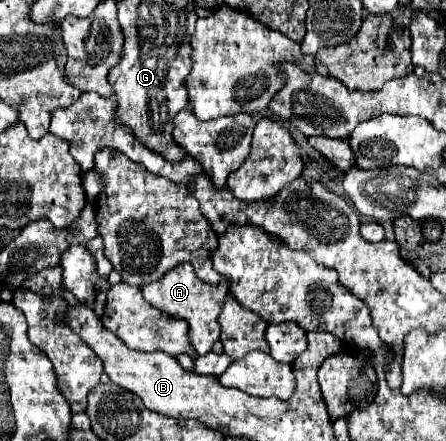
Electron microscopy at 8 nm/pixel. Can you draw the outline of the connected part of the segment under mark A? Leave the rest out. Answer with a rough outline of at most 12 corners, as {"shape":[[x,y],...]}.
{"shape":[[190,263],[144,285],[152,307],[188,321],[206,355],[220,335],[226,283],[208,285]]}

